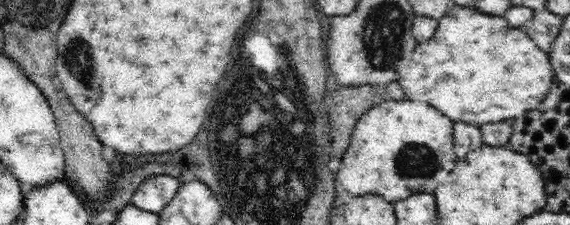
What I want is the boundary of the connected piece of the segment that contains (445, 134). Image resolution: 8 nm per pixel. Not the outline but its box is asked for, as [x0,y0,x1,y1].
[335,101,457,201]

